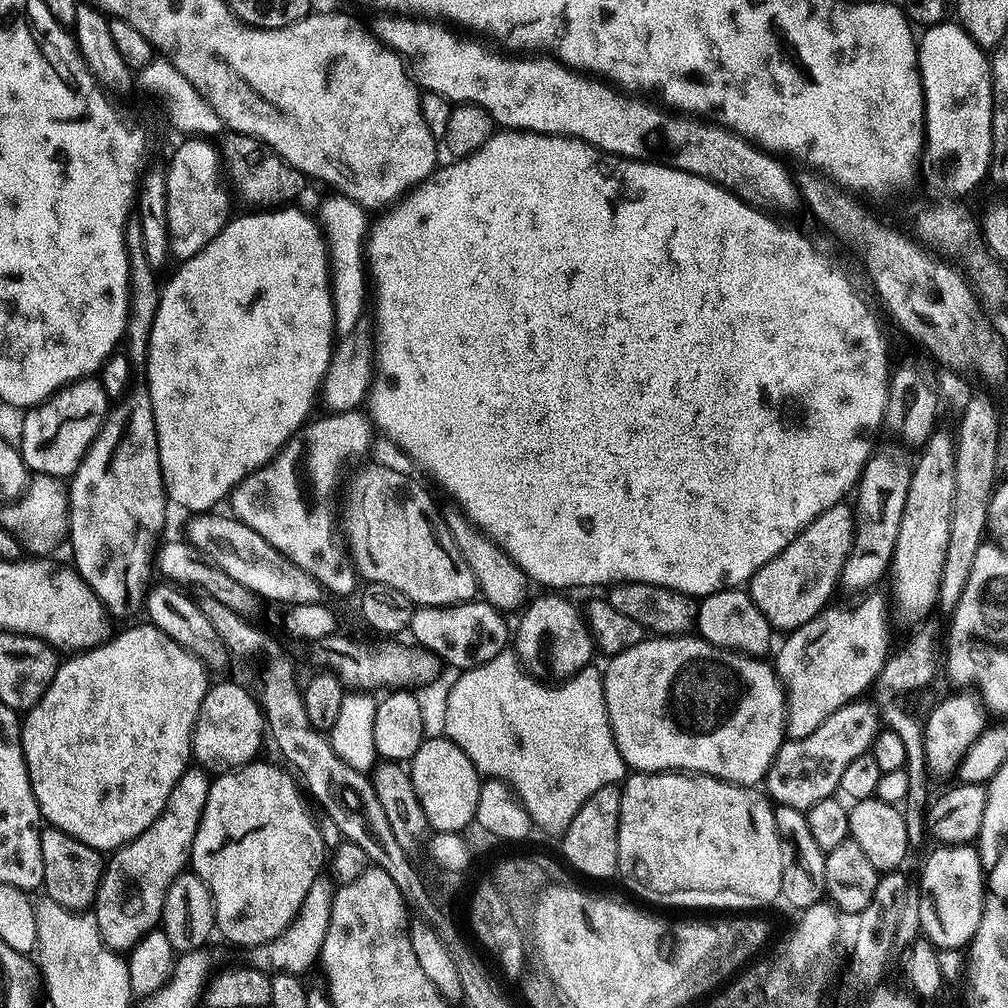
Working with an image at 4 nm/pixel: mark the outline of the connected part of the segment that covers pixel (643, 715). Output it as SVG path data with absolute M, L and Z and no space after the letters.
M692 634L683 636L656 636L639 640L630 650L622 650L607 661L608 669L603 669L604 697L606 710L610 718L612 733L625 765L636 772L670 772L679 770L685 774L703 774L714 776L717 780L726 780L730 784L756 786L767 777L770 766L778 754L780 745L786 739L786 697L784 686L780 683L775 667L767 664L767 659L757 658L743 652L729 652L726 648L715 648L707 640Z

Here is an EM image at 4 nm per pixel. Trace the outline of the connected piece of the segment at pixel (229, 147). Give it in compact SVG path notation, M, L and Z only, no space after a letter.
M229 131L224 141L219 141L218 147L223 165L226 167L231 185L240 191L244 200L249 200L252 206L284 206L300 192L300 187L306 183L305 177L296 168L285 164L277 152L272 151L267 144L252 136L243 136L240 132Z

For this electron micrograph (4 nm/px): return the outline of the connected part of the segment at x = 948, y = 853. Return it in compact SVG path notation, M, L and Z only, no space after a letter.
M968 844L936 846L920 876L920 924L940 950L960 950L972 943L984 913L986 868L975 847Z

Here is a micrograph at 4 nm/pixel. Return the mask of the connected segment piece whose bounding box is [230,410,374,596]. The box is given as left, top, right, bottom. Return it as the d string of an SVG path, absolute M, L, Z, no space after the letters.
M360 410L338 412L327 418L329 420L320 420L317 424L309 423L302 432L304 440L289 440L269 464L263 464L242 482L238 482L230 497L230 512L237 520L250 526L250 530L262 534L262 538L266 538L266 542L270 542L274 550L290 558L294 566L302 566L306 574L310 574L324 587L325 593L348 596L352 591L352 595L357 591L358 573L349 549L342 539L341 529L340 532L336 529L336 487L340 484L340 475L343 474L344 467L347 464L358 463L371 450L374 425Z

